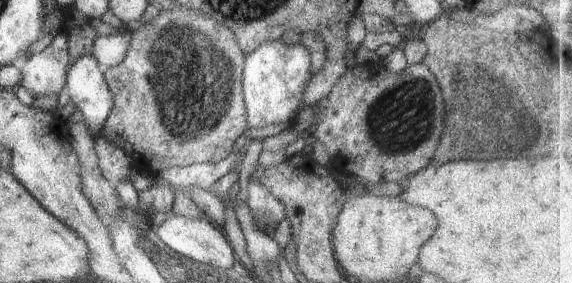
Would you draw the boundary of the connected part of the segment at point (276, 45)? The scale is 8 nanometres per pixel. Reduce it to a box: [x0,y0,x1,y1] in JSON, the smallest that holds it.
[241,39,312,129]

